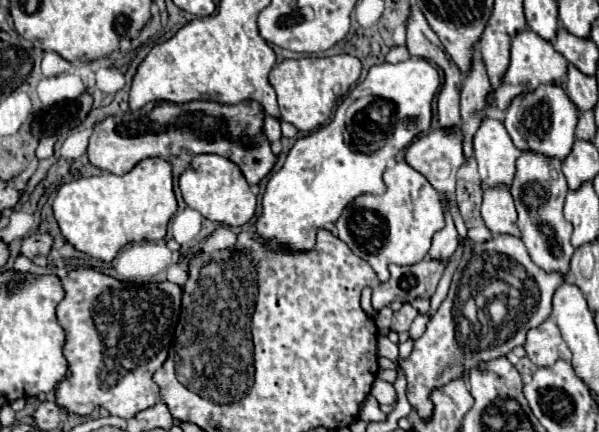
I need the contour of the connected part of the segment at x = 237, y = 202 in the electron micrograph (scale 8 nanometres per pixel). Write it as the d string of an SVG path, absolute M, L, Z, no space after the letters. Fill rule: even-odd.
M200 154L192 158L190 166L192 170L188 168L180 176L180 192L184 202L190 208L198 210L208 220L214 220L226 226L242 226L254 216L256 196L252 194L248 182L244 180L240 168L234 162L218 154Z

